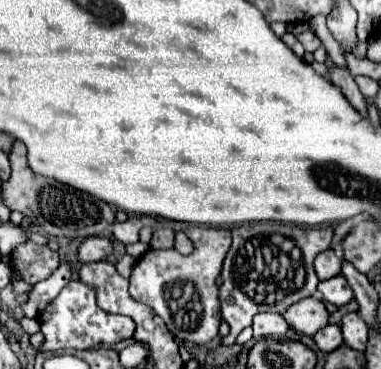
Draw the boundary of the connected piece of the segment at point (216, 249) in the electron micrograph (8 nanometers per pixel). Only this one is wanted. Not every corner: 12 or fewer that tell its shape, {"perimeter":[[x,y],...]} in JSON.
{"perimeter":[[189,225],[193,253],[149,249],[129,293],[177,339],[219,333],[217,279],[232,238]]}

